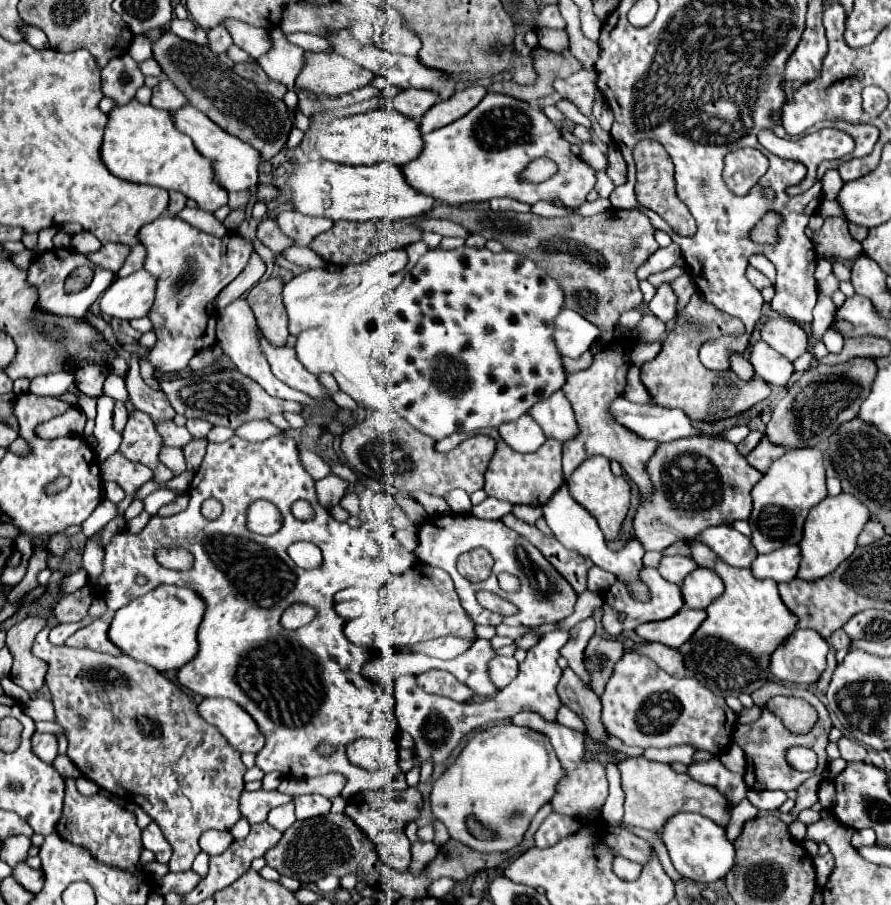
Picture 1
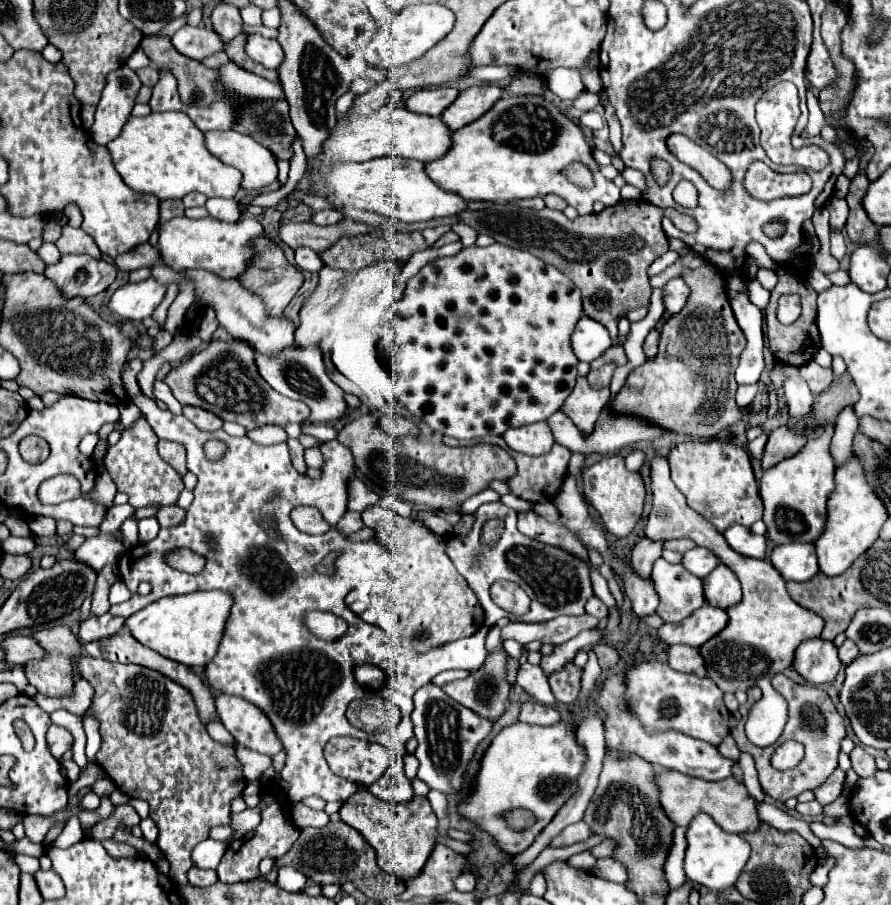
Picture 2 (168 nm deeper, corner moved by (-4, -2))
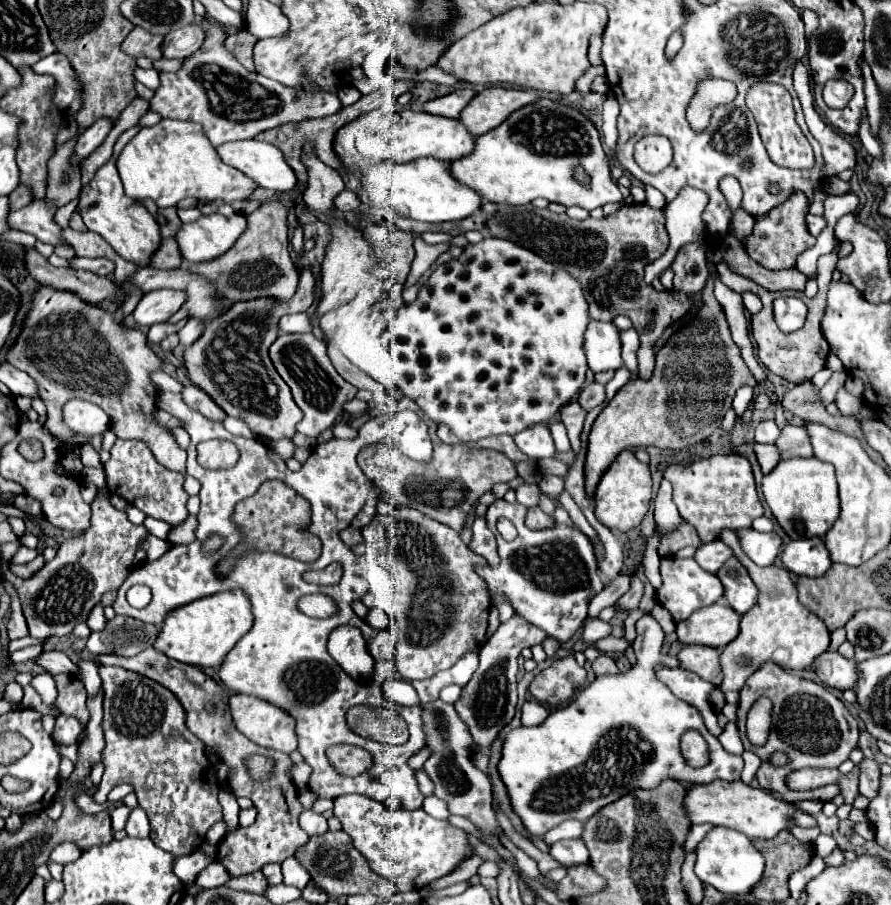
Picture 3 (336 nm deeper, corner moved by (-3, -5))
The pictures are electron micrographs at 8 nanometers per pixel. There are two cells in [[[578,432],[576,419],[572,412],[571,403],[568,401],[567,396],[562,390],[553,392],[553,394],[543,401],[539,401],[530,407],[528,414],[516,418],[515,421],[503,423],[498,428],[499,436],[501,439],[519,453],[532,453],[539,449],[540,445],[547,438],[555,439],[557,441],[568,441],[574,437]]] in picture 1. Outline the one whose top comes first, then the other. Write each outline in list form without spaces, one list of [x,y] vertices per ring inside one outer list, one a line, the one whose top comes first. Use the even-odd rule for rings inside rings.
[[[562,390],[530,407],[528,415],[539,424],[545,437],[564,442],[578,432],[571,403]]]
[[[528,414],[516,418],[515,421],[503,423],[498,428],[501,439],[519,453],[532,453],[547,440],[543,430]]]

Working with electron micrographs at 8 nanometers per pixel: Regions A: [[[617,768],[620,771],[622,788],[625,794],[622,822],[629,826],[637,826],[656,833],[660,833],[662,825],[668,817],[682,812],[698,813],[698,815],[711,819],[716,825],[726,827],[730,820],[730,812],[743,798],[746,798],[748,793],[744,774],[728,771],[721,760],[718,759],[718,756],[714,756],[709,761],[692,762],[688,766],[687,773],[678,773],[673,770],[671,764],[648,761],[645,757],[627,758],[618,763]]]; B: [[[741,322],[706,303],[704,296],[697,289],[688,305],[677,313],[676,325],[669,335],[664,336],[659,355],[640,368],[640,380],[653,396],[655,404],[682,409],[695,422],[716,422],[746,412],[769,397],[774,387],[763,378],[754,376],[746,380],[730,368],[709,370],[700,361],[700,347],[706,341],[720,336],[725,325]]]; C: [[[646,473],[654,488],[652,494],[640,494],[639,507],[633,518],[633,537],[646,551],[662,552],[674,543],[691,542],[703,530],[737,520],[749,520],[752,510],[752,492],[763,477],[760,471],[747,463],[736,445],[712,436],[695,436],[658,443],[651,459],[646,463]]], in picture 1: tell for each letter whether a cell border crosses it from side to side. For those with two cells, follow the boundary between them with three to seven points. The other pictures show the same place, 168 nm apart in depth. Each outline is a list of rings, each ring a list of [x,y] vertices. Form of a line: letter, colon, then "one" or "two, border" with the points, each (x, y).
A: two, border (686, 773), (698, 782), (713, 786), (724, 797), (731, 810)
B: one
C: one

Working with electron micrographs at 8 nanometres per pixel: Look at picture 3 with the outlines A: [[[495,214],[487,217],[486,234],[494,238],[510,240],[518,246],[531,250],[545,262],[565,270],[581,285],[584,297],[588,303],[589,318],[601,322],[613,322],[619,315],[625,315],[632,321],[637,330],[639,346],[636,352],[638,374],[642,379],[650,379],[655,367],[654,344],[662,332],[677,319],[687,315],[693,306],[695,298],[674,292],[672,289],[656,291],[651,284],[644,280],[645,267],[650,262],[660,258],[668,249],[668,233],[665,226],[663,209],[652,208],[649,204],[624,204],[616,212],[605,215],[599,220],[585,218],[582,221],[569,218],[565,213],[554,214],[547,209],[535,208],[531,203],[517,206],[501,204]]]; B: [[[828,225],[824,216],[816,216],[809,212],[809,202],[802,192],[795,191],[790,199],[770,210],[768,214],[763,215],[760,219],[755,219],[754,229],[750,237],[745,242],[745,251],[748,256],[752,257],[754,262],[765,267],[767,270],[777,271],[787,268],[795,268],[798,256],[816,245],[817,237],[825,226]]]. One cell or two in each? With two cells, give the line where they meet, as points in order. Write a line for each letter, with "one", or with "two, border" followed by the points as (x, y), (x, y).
A: one
B: two, border (808, 211), (805, 216), (806, 228), (816, 238)

